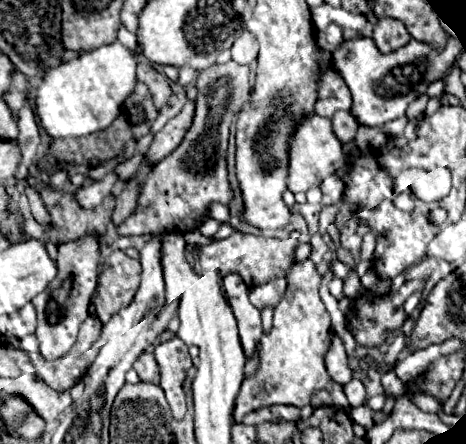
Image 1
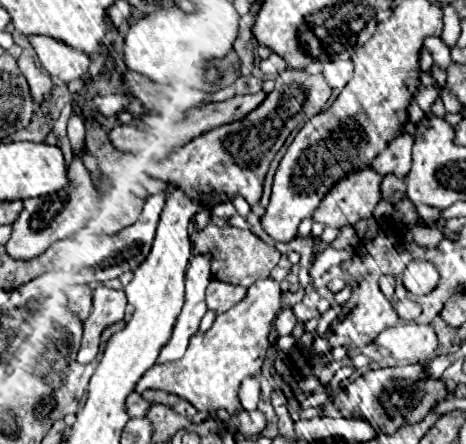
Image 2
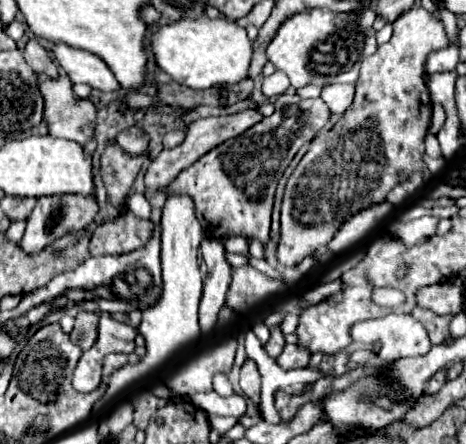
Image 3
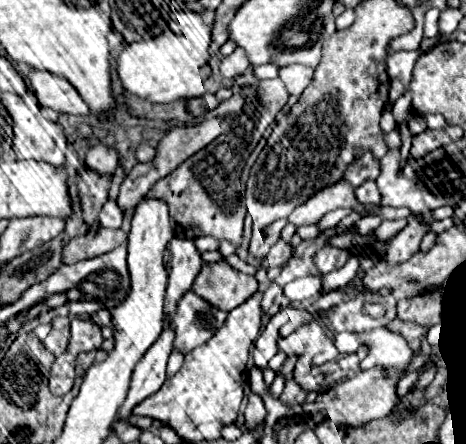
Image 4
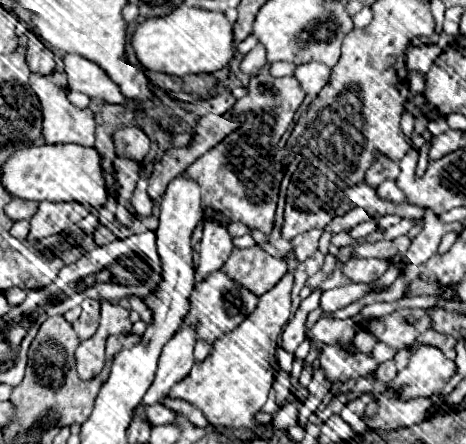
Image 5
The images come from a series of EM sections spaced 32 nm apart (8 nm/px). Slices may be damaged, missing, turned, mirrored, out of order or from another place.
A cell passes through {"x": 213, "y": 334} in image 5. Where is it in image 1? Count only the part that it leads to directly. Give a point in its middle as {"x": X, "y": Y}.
{"x": 265, "y": 296}

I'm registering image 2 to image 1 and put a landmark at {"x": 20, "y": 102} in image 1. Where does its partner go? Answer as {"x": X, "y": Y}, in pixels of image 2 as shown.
{"x": 111, "y": 19}

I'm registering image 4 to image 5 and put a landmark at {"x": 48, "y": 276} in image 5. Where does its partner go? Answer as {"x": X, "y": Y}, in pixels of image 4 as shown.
{"x": 19, "y": 293}

